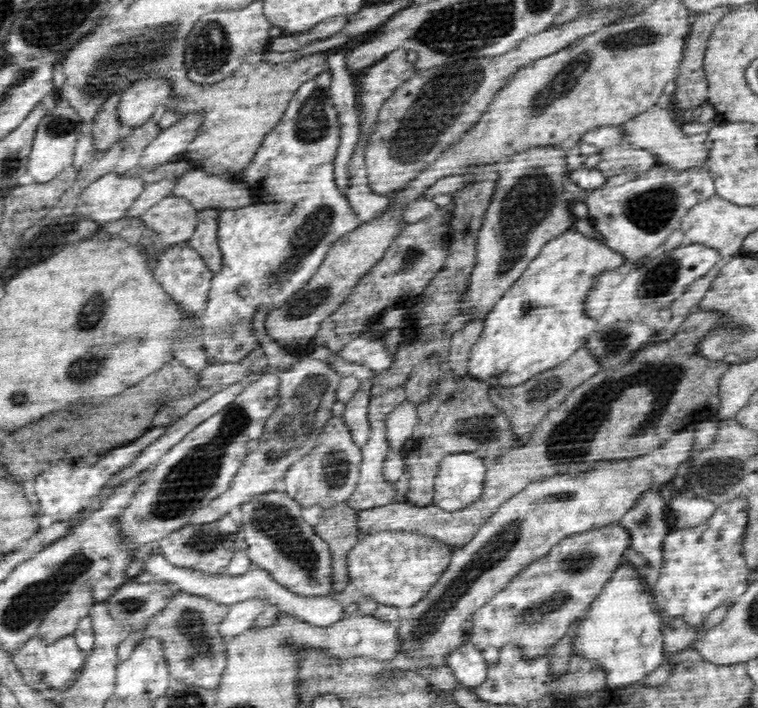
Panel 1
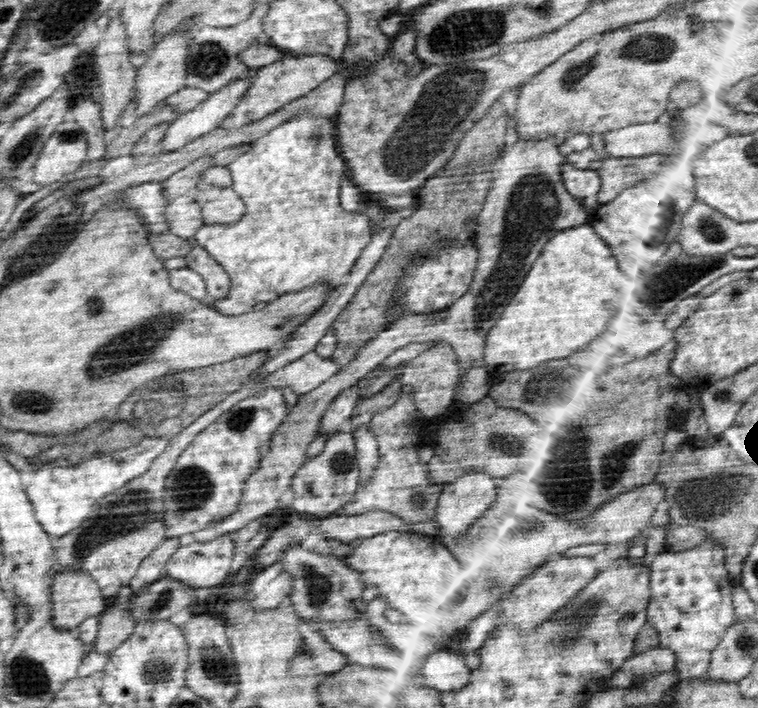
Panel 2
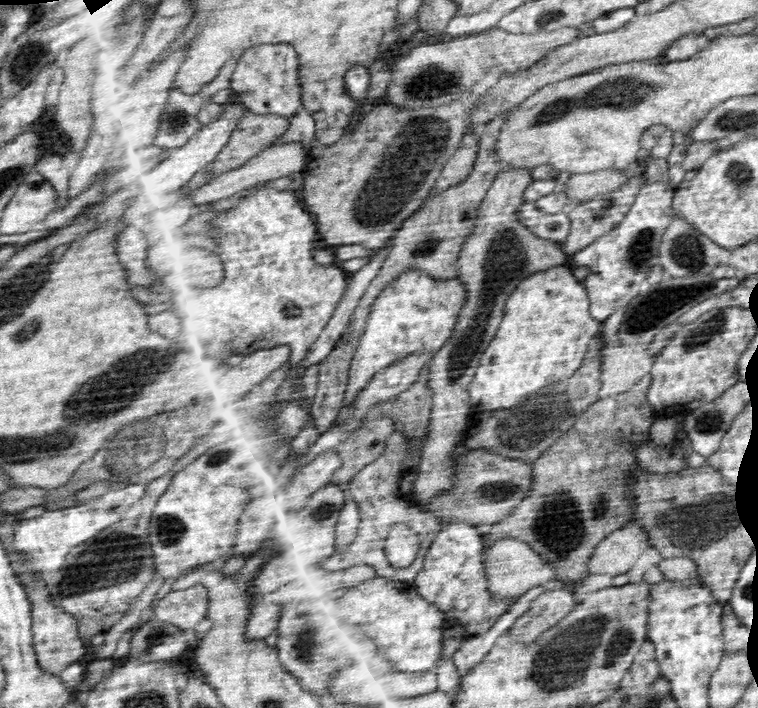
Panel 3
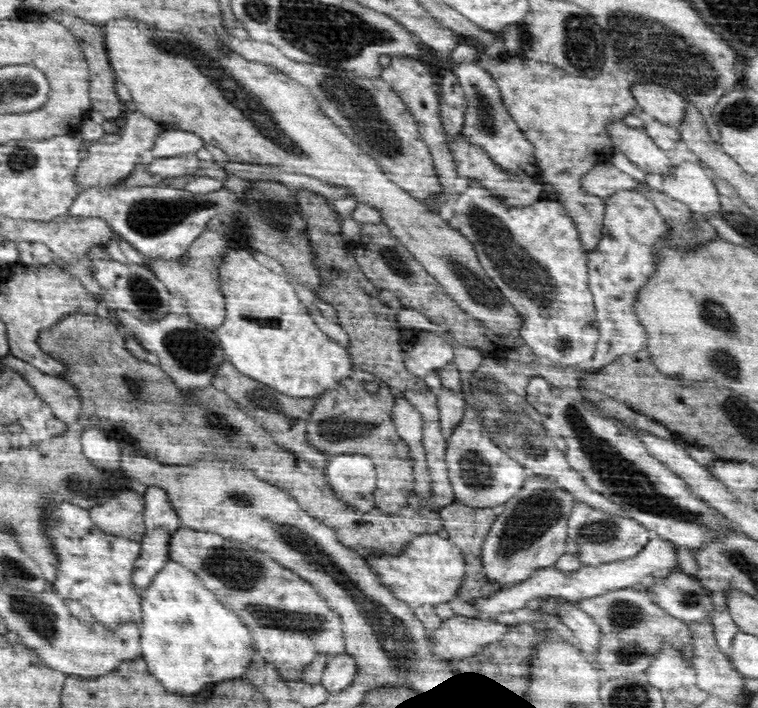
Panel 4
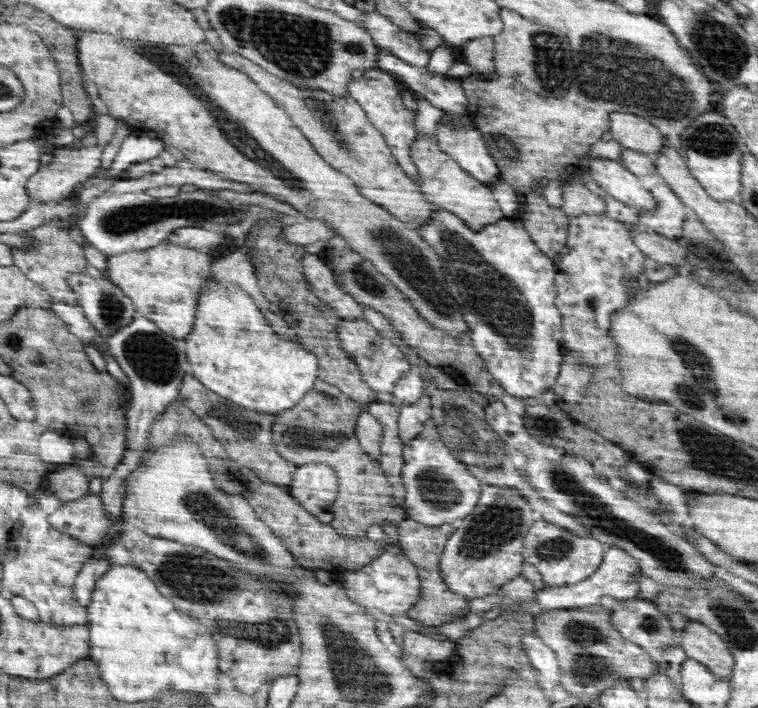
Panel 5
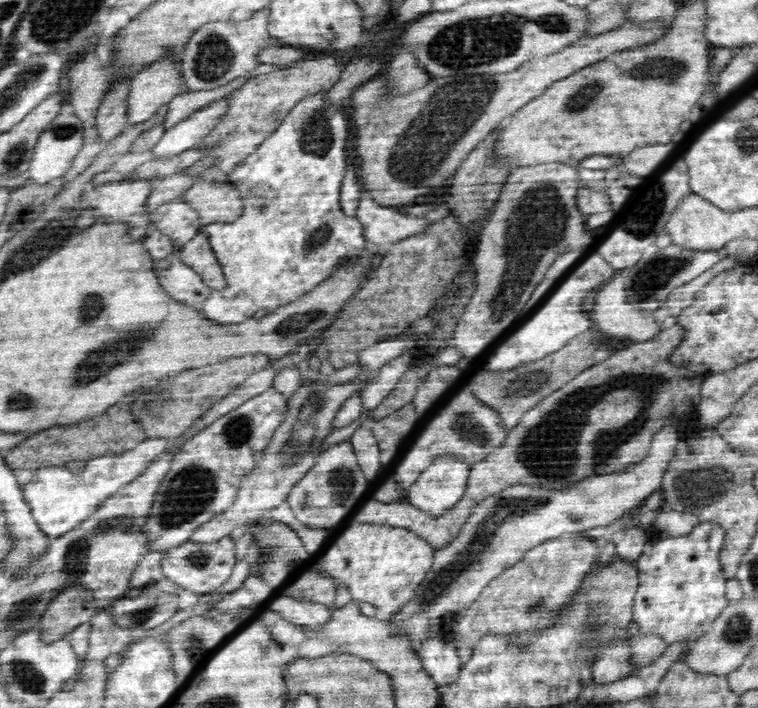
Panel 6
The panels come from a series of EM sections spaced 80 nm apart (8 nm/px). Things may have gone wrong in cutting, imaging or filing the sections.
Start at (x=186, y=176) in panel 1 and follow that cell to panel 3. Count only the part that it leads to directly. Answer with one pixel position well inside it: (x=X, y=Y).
(x=196, y=269)

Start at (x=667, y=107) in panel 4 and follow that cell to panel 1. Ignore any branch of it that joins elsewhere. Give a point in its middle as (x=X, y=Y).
(x=138, y=103)

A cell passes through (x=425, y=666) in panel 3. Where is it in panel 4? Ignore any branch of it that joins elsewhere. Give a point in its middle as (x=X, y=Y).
(x=431, y=570)

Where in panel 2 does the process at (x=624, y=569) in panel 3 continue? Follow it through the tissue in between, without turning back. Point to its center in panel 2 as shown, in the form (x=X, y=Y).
(x=521, y=537)

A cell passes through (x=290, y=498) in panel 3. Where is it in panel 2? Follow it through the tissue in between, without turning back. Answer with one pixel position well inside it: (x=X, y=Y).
(x=336, y=418)

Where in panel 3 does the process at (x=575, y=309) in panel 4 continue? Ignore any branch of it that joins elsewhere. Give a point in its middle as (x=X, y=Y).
(x=265, y=244)

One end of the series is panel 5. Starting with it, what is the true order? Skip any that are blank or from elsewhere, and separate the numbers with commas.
5, 4, 1, 6, 2, 3

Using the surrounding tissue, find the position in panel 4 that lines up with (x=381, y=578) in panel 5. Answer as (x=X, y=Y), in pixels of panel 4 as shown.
(x=428, y=564)

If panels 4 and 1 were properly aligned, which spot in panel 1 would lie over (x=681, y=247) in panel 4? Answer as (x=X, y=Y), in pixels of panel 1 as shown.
(x=117, y=255)

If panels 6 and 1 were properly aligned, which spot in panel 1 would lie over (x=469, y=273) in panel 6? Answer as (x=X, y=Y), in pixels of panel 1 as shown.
(x=464, y=253)

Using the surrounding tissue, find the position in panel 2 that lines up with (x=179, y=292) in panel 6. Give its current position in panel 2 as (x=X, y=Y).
(x=180, y=293)

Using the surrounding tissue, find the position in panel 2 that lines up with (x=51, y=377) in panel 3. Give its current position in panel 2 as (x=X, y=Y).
(x=79, y=328)

